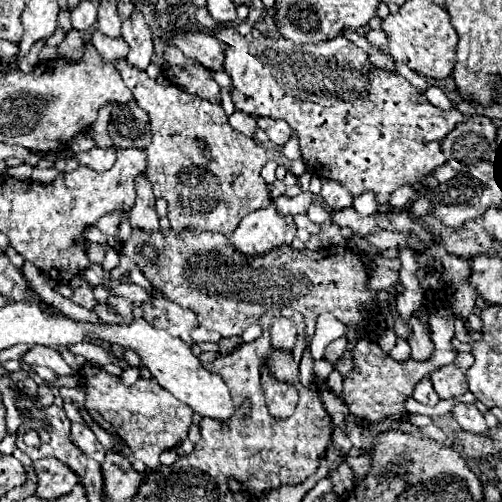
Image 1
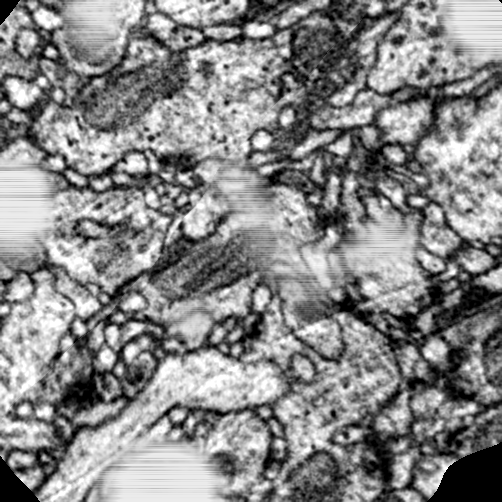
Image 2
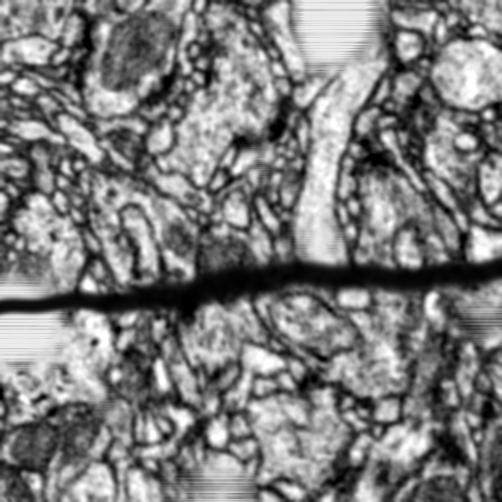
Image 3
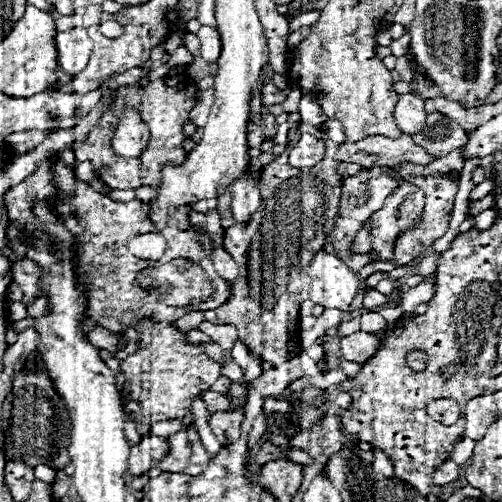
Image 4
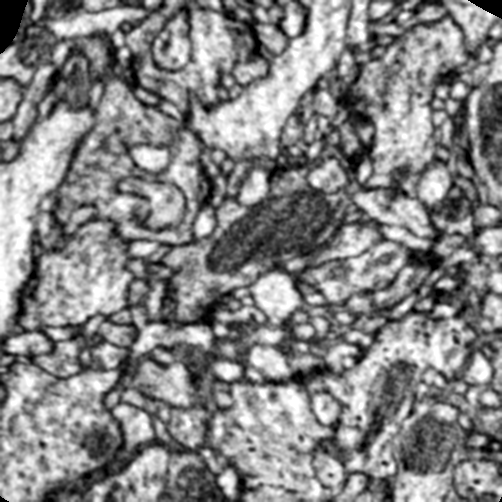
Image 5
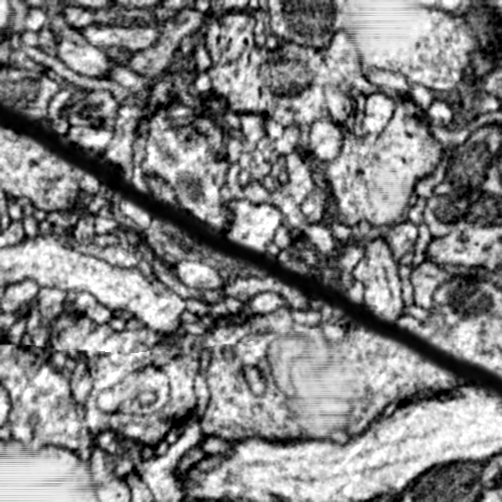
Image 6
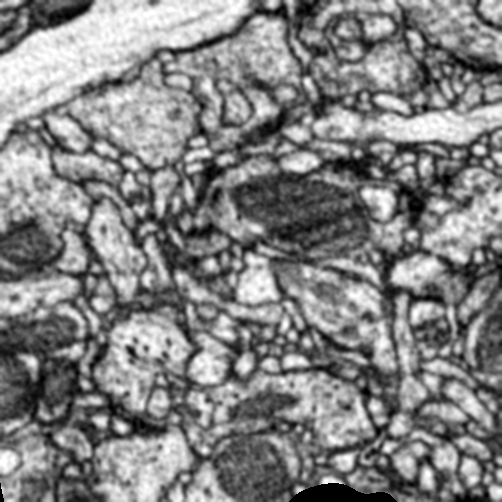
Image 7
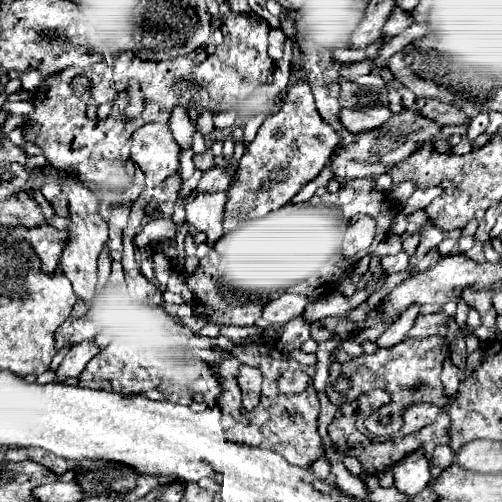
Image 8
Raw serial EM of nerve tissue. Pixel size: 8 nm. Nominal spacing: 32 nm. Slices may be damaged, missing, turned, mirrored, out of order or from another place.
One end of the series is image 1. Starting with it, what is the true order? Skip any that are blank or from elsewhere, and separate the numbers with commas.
1, 2, 3, 4, 5, 6, 7, 8

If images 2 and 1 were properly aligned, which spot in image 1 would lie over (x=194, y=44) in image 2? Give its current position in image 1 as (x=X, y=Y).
(x=387, y=74)

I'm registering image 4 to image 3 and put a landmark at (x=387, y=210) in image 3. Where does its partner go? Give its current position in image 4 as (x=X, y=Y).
(x=159, y=116)

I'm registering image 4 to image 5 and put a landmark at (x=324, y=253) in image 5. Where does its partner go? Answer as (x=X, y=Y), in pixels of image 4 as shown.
(x=348, y=219)

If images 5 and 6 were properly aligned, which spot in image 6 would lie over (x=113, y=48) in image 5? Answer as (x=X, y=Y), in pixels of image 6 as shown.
(x=171, y=450)

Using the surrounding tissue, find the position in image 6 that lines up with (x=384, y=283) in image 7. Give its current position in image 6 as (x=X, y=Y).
(x=131, y=172)

